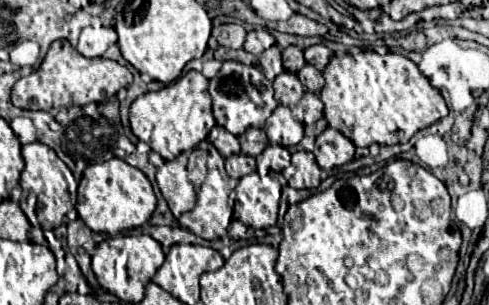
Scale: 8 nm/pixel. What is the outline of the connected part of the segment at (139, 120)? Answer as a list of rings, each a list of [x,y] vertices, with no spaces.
[[[189,70],[169,86],[139,96],[131,104],[131,114],[129,114],[133,134],[139,140],[147,142],[151,150],[161,154],[165,160],[173,160],[181,152],[195,148],[201,140],[207,138],[209,130],[215,126],[215,118],[211,114],[211,96],[207,92],[207,86],[209,80],[201,72]]]

